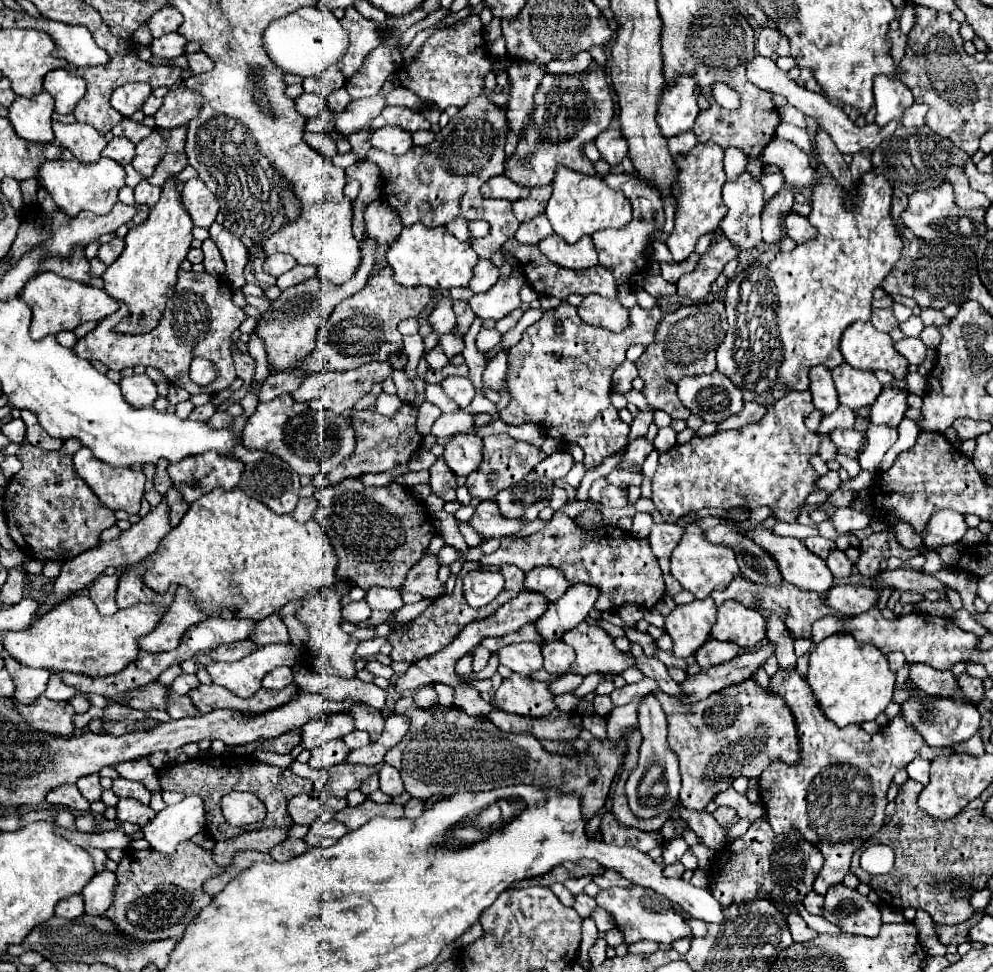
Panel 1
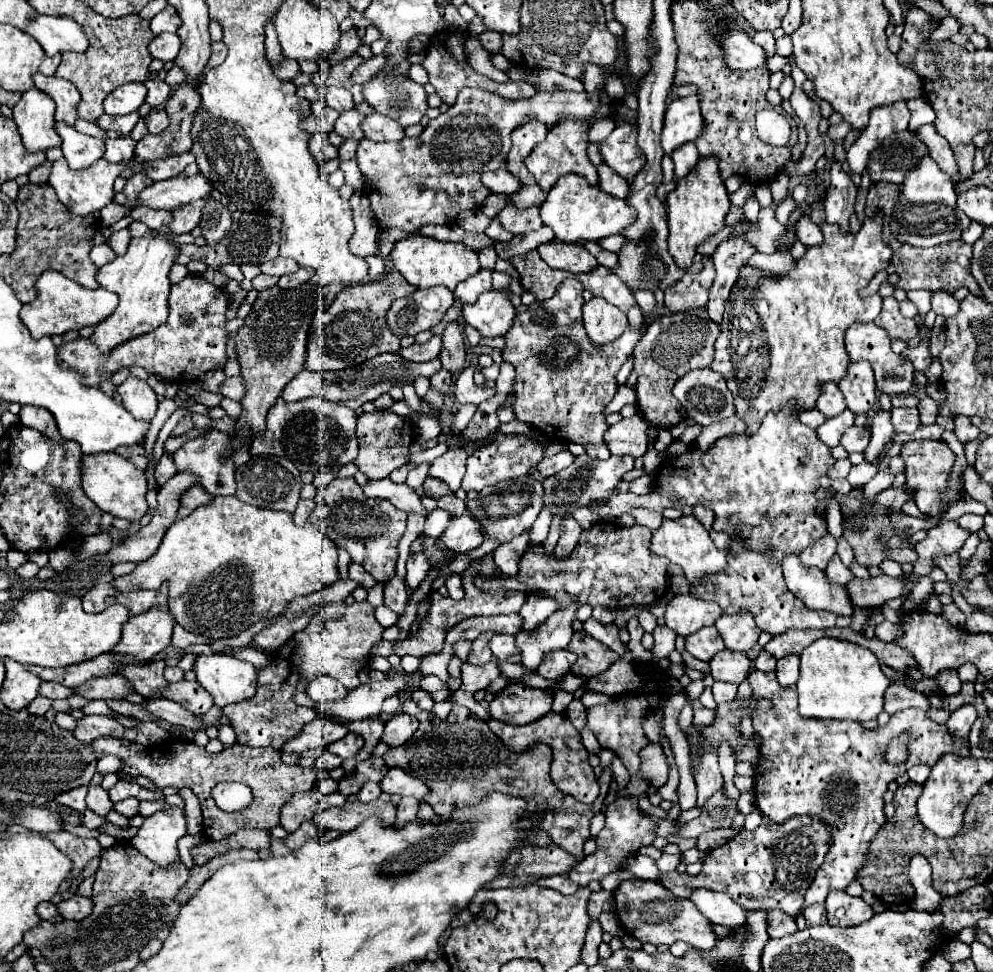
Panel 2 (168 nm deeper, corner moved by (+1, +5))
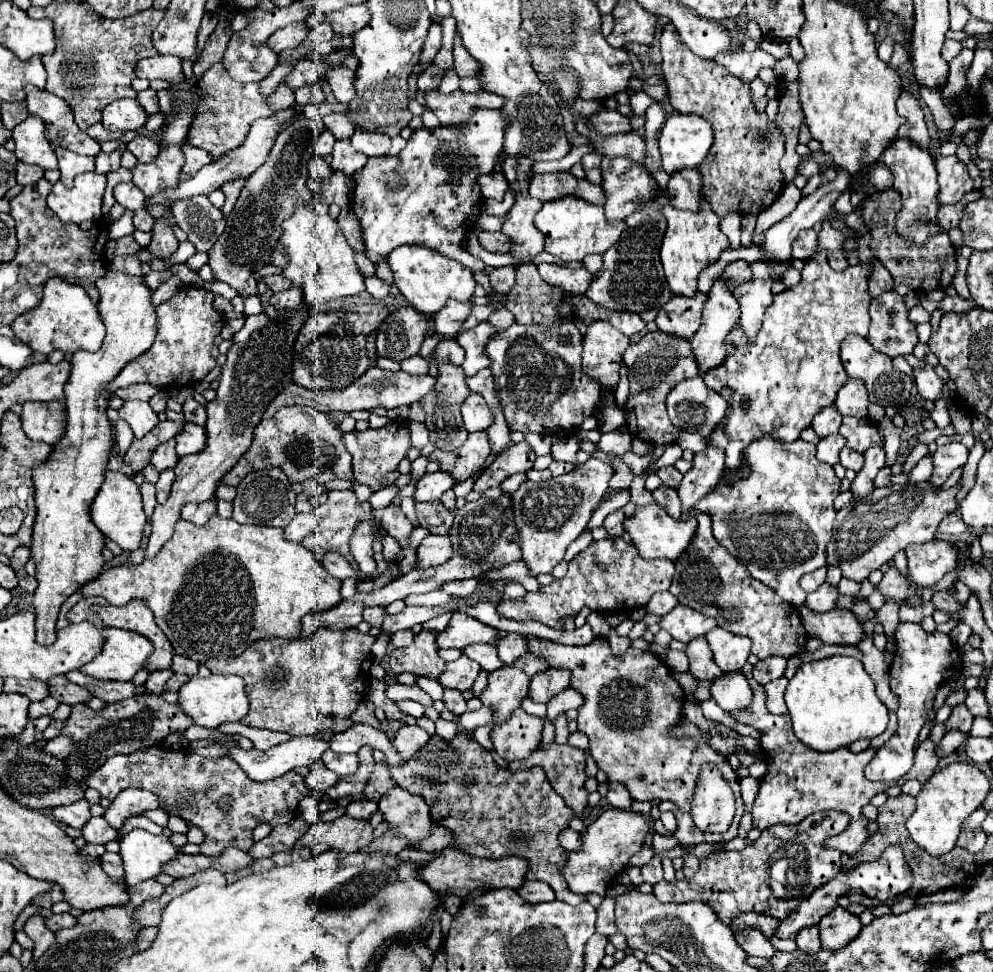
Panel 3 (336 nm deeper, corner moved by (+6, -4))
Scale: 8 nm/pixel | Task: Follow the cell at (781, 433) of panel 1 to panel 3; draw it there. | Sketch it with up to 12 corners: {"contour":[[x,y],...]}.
{"contour":[[803,439],[695,503],[753,579],[799,607],[827,565],[839,495]]}

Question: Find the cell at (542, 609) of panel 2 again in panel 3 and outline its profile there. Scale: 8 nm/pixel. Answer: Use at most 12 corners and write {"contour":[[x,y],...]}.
{"contour":[[519,633],[497,641],[505,665],[527,653],[529,641]]}

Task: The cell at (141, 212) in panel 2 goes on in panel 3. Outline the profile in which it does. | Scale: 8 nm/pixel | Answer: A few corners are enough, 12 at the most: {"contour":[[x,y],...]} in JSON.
{"contour":[[145,209],[135,211],[135,229],[151,231],[155,219]]}

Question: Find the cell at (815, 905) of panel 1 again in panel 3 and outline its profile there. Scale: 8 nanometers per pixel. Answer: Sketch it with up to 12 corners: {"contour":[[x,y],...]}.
{"contour":[[807,927],[797,933],[801,951],[819,951],[819,927]]}

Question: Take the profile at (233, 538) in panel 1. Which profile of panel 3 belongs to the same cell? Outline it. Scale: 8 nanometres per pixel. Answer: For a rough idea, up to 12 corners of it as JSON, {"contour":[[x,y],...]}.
{"contour":[[179,519],[81,591],[177,655],[237,657],[341,601],[281,527]]}

